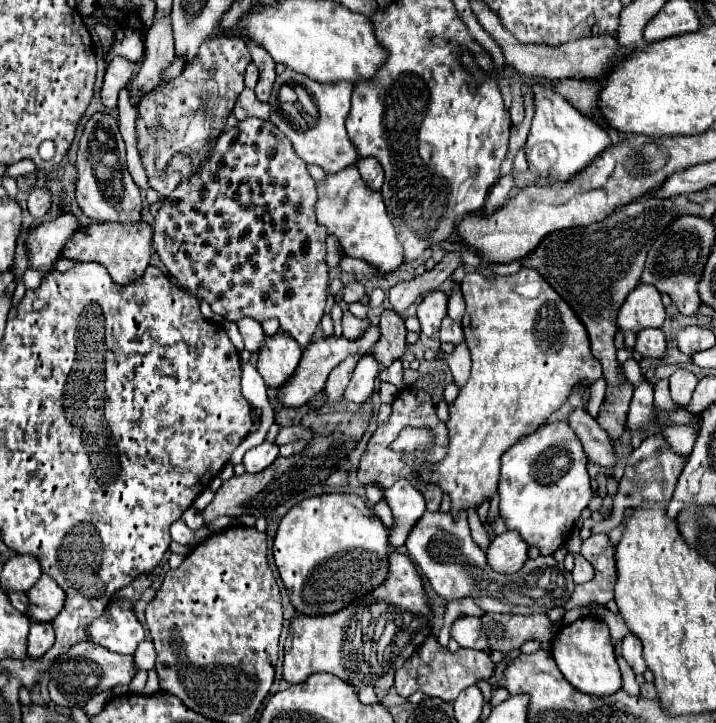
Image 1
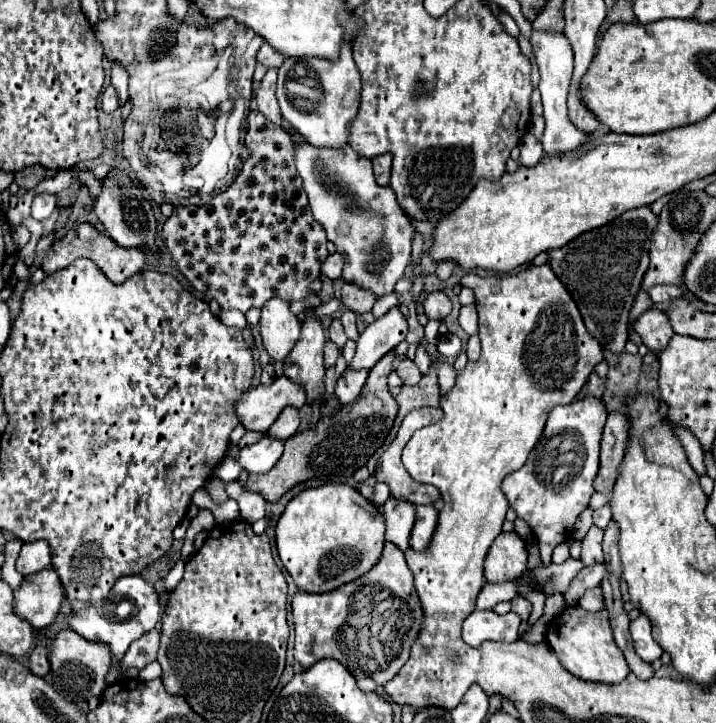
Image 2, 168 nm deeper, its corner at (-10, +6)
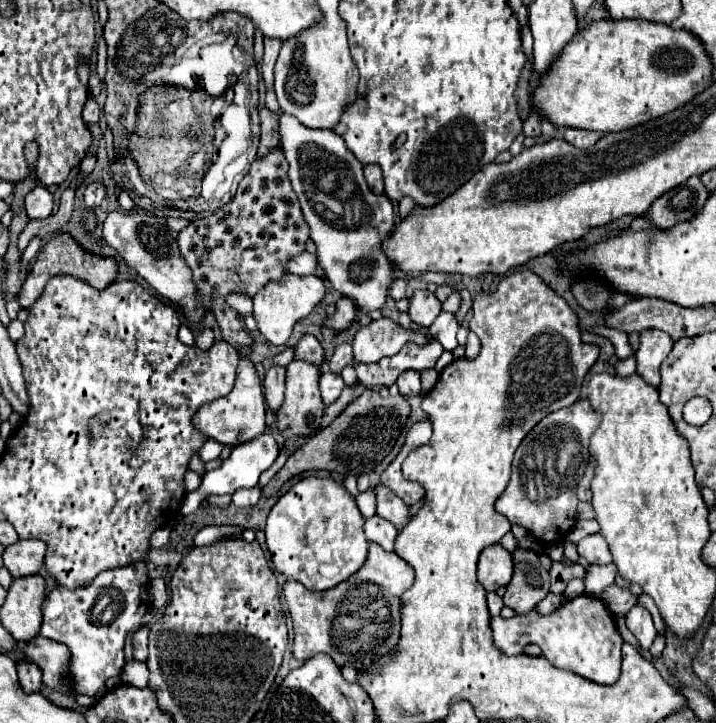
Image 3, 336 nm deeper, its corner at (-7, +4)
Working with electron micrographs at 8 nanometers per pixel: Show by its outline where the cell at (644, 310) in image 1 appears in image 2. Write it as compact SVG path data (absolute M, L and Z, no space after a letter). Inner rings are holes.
M649 308L645 310L631 326L643 340L643 344L653 350L655 354L659 354L659 350L663 350L663 346L667 346L669 338L673 336L673 326L669 322L669 316L663 314L663 310L659 308Z

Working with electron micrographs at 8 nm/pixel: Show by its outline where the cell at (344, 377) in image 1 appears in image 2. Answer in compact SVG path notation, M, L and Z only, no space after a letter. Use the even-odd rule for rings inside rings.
M393 306L387 314L369 324L357 340L357 352L349 364L351 370L373 368L385 352L393 350L407 336L407 318L401 314L399 306Z

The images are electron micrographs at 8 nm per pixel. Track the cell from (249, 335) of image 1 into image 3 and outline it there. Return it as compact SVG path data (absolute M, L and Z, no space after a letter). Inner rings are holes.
M228 294L226 304L232 306L238 314L252 314L252 298L242 296L242 294Z

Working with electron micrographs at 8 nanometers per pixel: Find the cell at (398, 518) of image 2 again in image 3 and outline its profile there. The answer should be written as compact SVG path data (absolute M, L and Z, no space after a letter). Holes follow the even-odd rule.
M372 516L366 520L364 524L364 534L370 542L380 544L386 552L392 552L394 548L394 538L398 534L398 530L394 528L394 524L388 524L388 520L380 518L380 516Z

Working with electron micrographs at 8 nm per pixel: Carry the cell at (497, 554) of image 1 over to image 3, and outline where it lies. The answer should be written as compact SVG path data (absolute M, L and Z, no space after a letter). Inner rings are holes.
M500 544L488 546L482 550L478 560L478 582L486 592L492 592L500 586L506 586L512 578L512 554Z

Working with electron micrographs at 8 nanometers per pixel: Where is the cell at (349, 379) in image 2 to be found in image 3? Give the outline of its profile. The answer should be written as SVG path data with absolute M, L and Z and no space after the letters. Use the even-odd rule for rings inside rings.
M324 372L320 376L320 396L322 396L322 402L326 406L330 406L332 402L336 402L336 398L340 396L344 388L344 380L340 374L334 374L334 372Z

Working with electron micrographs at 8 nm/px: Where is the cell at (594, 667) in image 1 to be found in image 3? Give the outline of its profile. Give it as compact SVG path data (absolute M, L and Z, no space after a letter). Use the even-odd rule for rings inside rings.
M580 594L574 600L568 600L552 614L538 614L536 608L528 614L518 614L514 618L492 618L494 644L504 654L520 654L526 644L538 644L544 652L544 658L550 660L556 668L570 670L596 684L614 684L620 676L620 646L622 636L616 630L614 618L606 604L600 598Z

